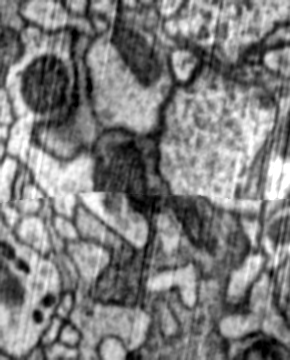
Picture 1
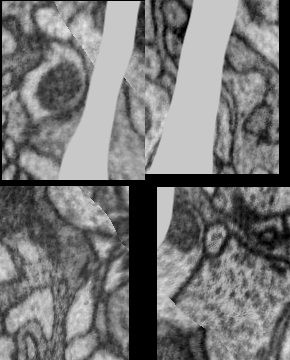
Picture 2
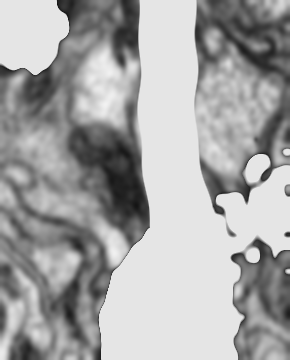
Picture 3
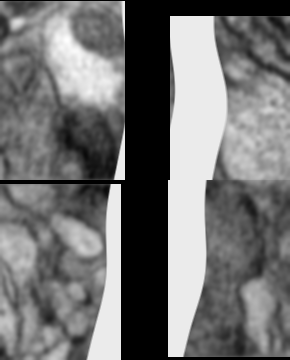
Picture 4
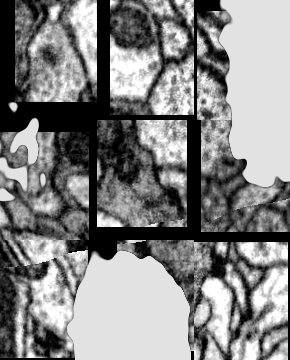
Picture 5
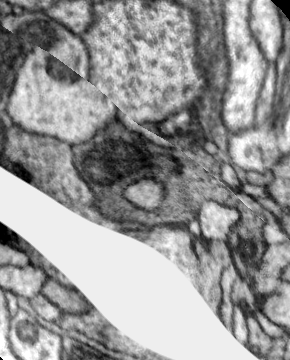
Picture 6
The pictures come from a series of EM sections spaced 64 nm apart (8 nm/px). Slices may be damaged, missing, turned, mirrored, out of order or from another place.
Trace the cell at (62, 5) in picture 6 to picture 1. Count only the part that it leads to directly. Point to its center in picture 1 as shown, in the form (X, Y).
(184, 65)

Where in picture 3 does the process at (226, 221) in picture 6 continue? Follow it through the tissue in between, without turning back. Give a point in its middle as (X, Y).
(119, 253)

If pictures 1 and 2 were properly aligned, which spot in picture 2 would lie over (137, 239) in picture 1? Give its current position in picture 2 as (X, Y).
(0, 268)

